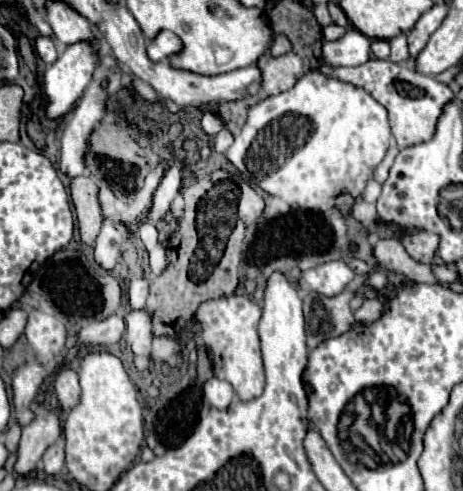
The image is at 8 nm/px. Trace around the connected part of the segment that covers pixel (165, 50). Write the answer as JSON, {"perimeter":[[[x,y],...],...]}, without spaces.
{"perimeter":[[[163,30],[159,32],[159,36],[147,44],[147,56],[153,60],[153,62],[159,62],[159,60],[167,60],[173,52],[179,52],[181,50],[181,40],[169,32],[169,30]]]}

